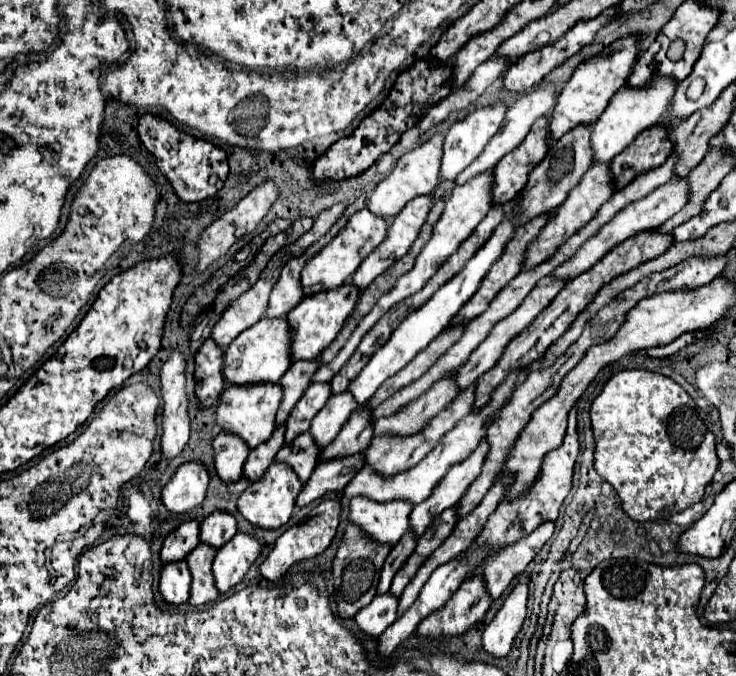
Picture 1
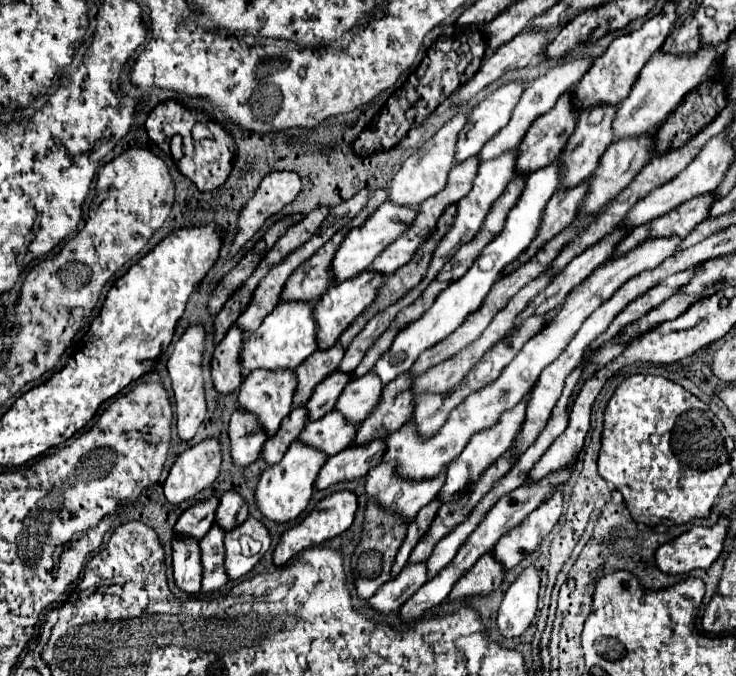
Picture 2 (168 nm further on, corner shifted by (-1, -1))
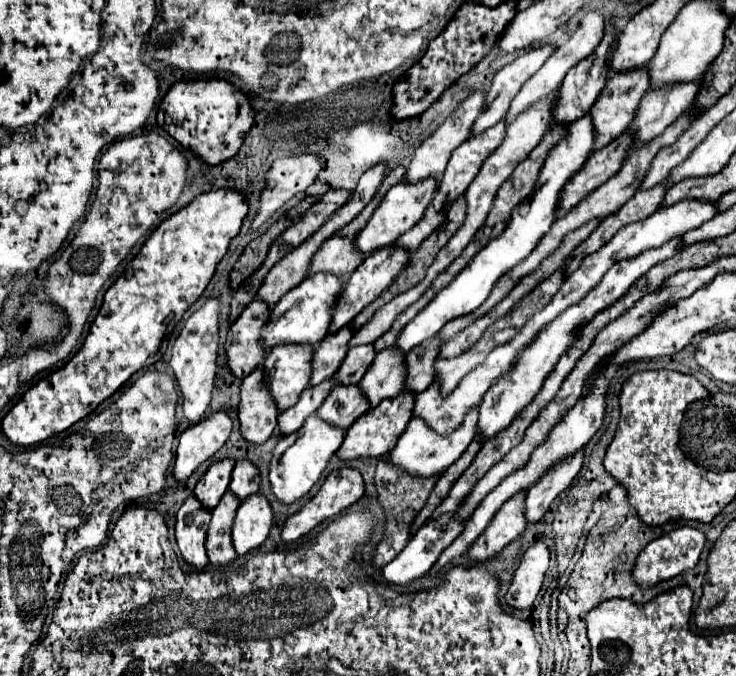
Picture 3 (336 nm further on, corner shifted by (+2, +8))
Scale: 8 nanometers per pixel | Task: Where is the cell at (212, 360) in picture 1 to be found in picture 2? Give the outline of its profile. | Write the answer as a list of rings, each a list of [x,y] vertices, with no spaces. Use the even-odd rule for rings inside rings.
[[[232,326],[226,334],[226,338],[216,346],[214,362],[212,362],[212,378],[214,388],[218,392],[234,392],[242,384],[244,372],[240,366],[240,352],[242,352],[244,332],[236,326]]]

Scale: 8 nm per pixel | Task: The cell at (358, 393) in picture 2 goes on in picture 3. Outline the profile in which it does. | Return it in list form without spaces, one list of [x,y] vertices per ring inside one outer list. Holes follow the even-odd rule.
[[[383,349],[375,355],[365,377],[359,381],[369,405],[375,407],[383,399],[393,399],[403,391],[403,355],[395,349]]]

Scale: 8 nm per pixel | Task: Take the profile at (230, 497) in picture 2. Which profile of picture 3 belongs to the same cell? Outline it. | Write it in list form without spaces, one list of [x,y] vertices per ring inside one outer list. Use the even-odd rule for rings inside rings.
[[[237,461],[231,483],[229,483],[229,493],[233,493],[239,501],[255,495],[259,491],[259,471],[249,463],[249,461]]]

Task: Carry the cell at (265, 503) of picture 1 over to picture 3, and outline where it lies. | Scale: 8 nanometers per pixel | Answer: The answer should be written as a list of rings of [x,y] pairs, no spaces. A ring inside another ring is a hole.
[[[313,413],[311,417],[307,417],[307,421],[303,423],[303,427],[299,431],[295,431],[287,437],[281,437],[277,447],[273,449],[271,469],[269,469],[269,483],[271,483],[273,495],[285,505],[307,495],[309,489],[317,483],[323,469],[327,467],[329,459],[341,447],[343,435],[345,435],[345,431],[327,425]]]

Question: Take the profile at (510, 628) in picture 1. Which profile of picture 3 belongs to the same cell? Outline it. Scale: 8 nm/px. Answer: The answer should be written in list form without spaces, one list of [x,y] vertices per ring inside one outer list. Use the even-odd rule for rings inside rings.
[[[537,541],[525,551],[521,565],[517,567],[513,581],[505,593],[505,603],[511,609],[527,611],[533,607],[533,601],[543,585],[547,565],[549,565],[547,545],[543,541]]]

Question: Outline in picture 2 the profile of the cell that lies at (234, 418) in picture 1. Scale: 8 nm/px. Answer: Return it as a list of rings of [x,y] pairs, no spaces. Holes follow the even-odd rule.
[[[252,370],[248,378],[240,386],[238,396],[238,408],[244,408],[248,412],[254,412],[264,426],[266,434],[272,436],[280,422],[290,414],[292,410],[292,398],[294,398],[294,386],[298,386],[298,378],[294,370]]]

